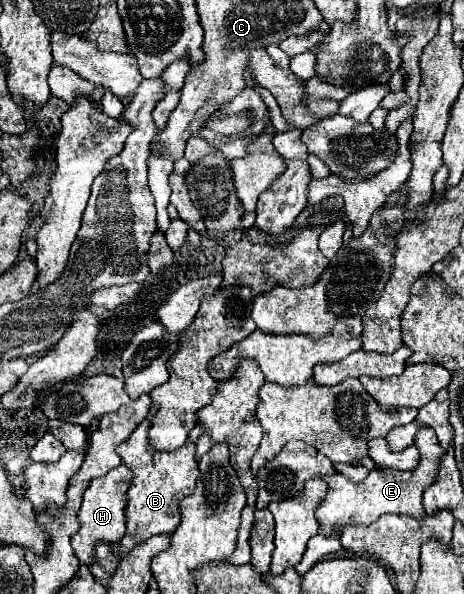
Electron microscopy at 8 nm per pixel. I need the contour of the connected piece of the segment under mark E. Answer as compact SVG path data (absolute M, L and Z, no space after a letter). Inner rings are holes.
M430 427L420 429L420 433L414 439L416 447L420 449L420 465L414 471L396 471L396 469L374 469L362 483L352 483L344 475L334 473L324 477L328 483L328 493L322 499L322 503L316 509L316 519L320 523L322 535L334 535L334 529L344 529L346 525L370 525L384 513L396 513L396 515L408 515L412 519L422 521L426 513L422 511L423 493L426 487L430 487L438 479L438 465L440 457L446 453L434 431Z

